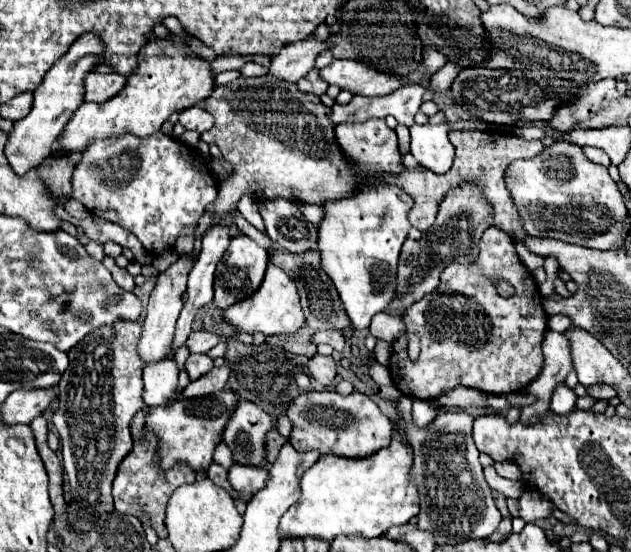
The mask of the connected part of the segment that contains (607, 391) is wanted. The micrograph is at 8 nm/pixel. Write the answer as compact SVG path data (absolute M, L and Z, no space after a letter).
M588 386L586 388L590 396L598 398L598 400L608 400L608 398L614 398L614 390L612 386Z

